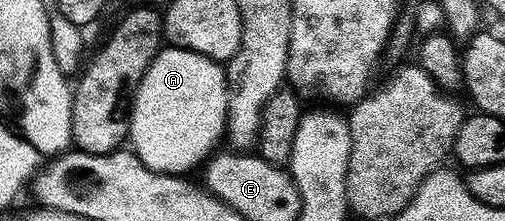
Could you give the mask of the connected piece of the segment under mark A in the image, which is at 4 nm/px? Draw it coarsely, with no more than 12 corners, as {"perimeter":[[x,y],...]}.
{"perimeter":[[164,47],[134,93],[134,154],[189,174],[225,134],[210,57]]}

